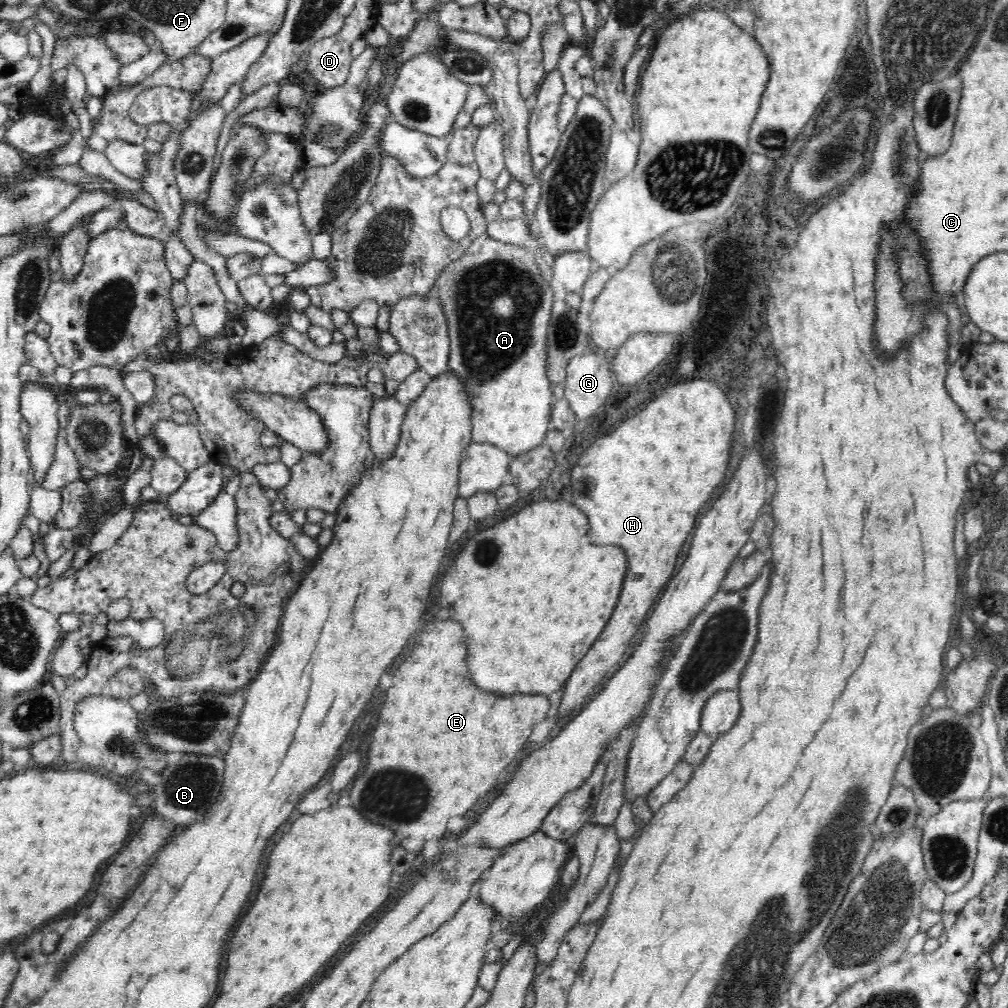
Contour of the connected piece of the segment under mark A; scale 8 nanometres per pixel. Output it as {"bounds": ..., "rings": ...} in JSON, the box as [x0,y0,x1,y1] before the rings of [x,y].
{"bounds":[435,234,554,456],"rings":[[[486,234],[477,236],[462,258],[440,272],[435,294],[444,303],[448,321],[448,369],[454,369],[464,379],[468,399],[472,403],[472,441],[496,445],[510,456],[528,452],[542,444],[554,402],[545,361],[554,295],[532,251],[522,245],[494,240]]]}

